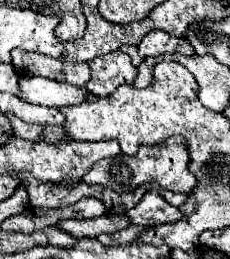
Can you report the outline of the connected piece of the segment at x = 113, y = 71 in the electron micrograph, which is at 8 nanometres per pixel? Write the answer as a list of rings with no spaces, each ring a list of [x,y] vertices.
[[[121,50],[93,58],[87,64],[91,68],[91,80],[85,88],[101,98],[113,94],[121,84],[133,84],[137,76],[137,68],[131,64],[131,58]]]

